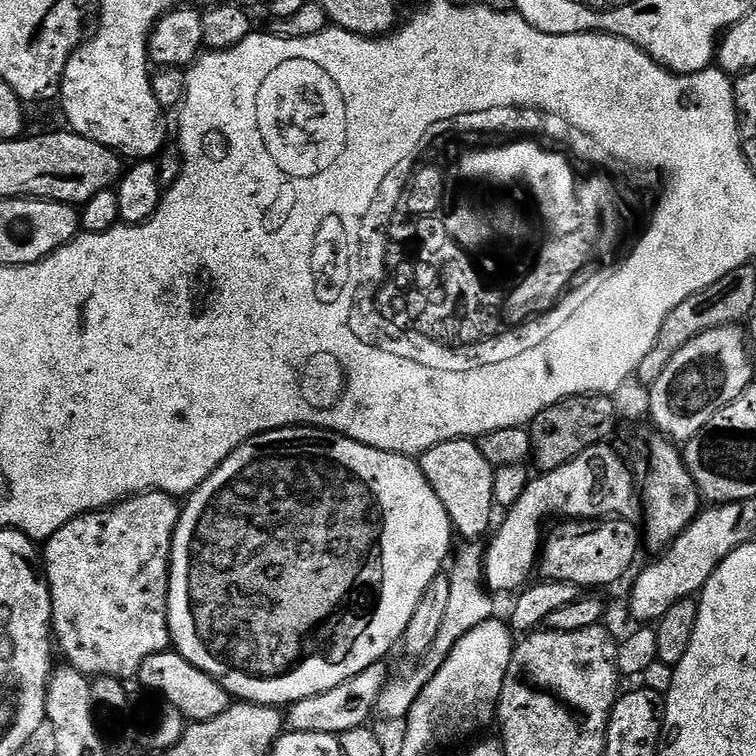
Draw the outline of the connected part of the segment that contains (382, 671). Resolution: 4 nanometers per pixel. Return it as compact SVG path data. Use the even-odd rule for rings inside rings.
M381 662L374 666L366 666L362 674L354 674L354 678L346 678L334 690L322 690L322 694L314 694L310 698L302 698L298 702L287 705L287 731L298 734L330 734L339 736L346 730L365 727L368 719L373 719L376 703L382 690L388 685L390 673L387 663Z

